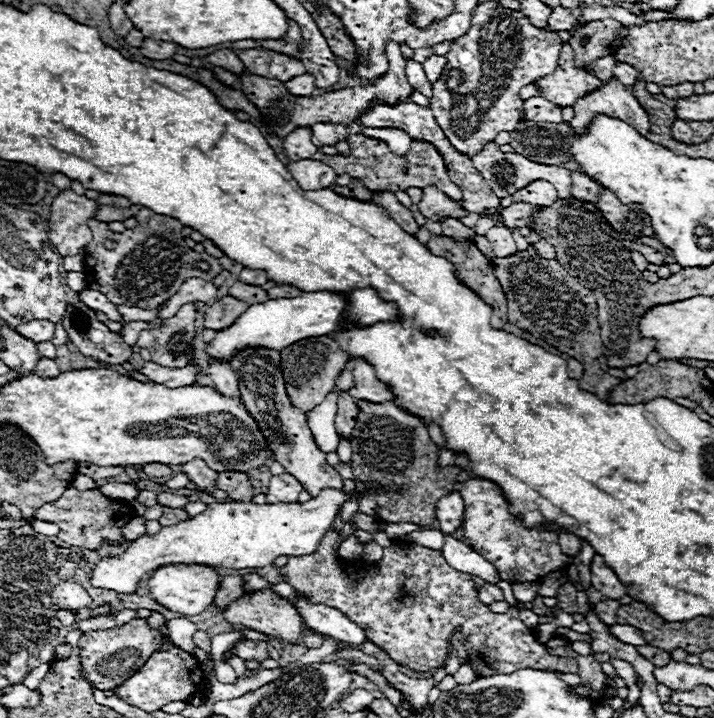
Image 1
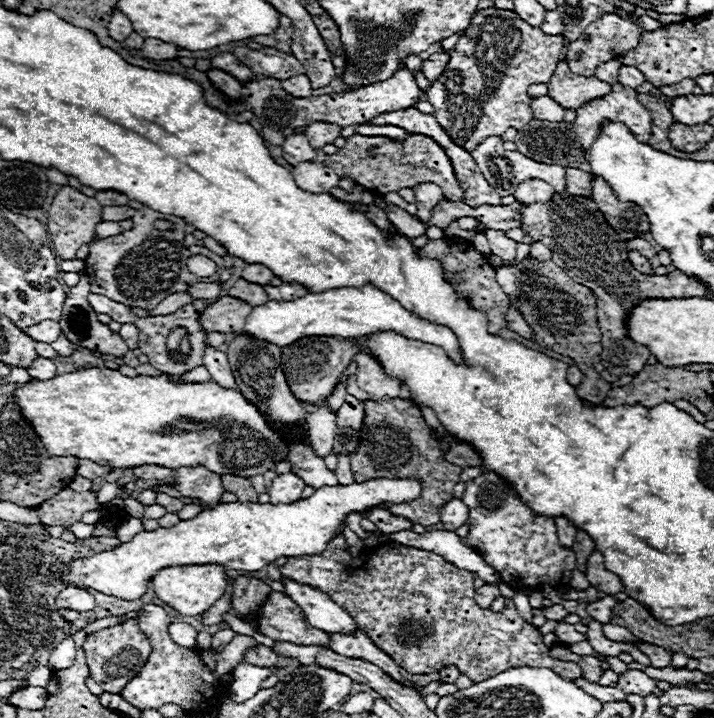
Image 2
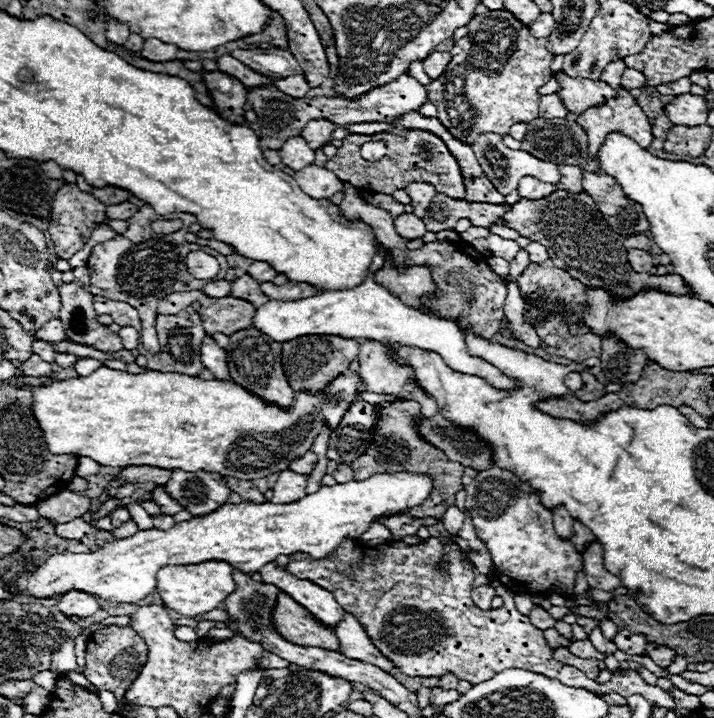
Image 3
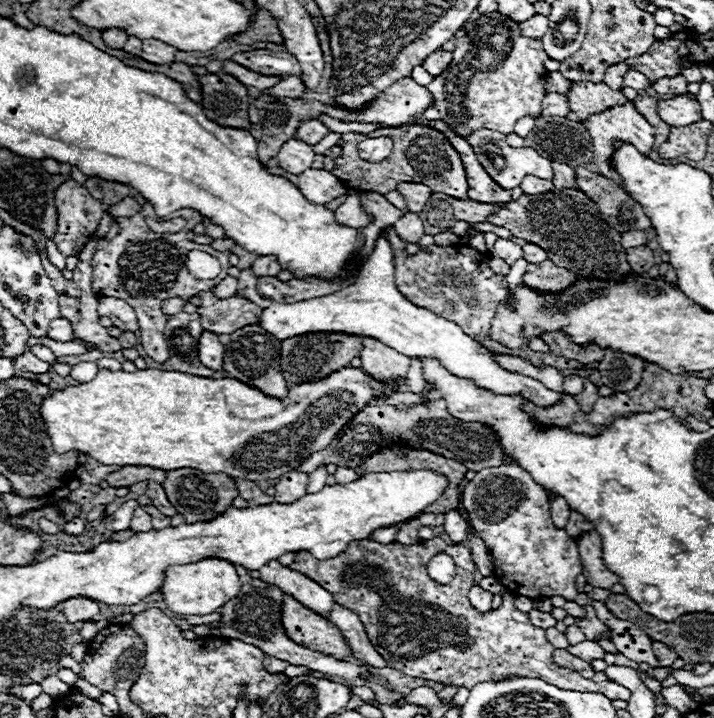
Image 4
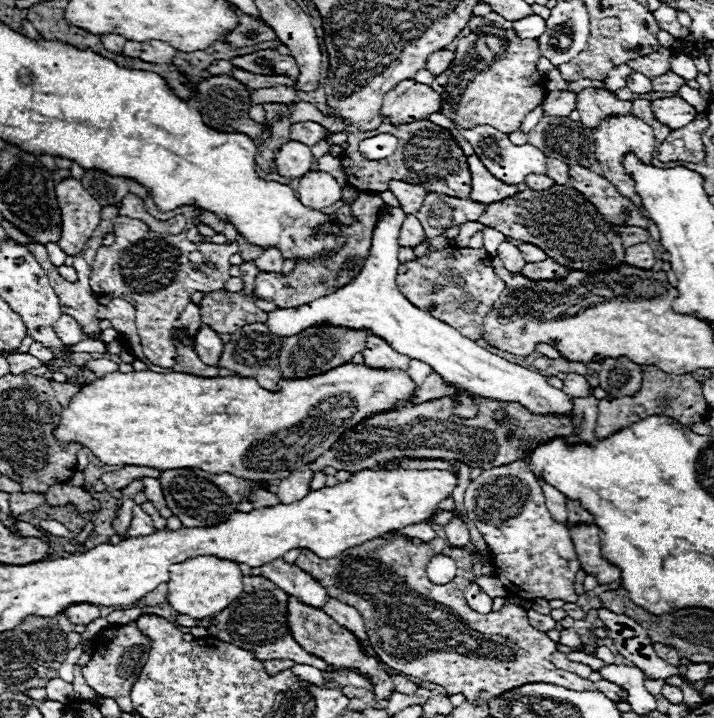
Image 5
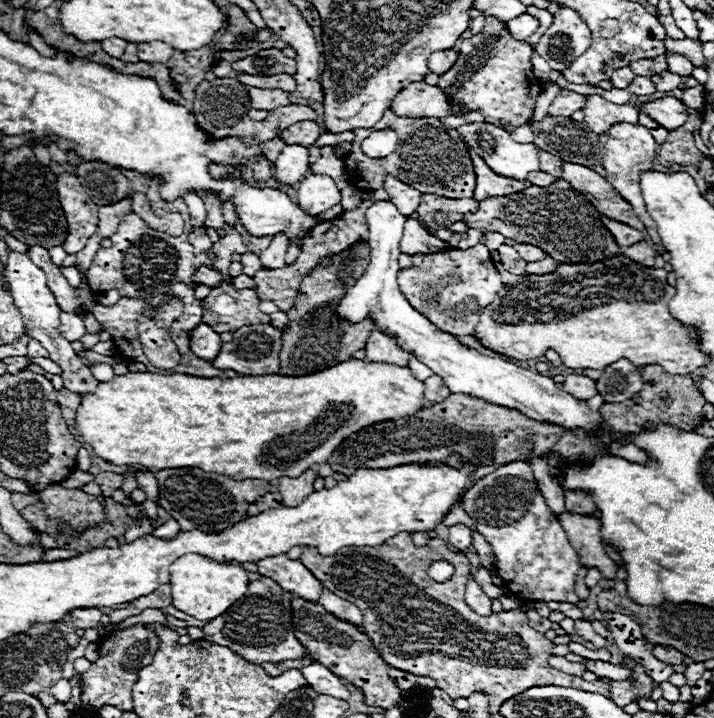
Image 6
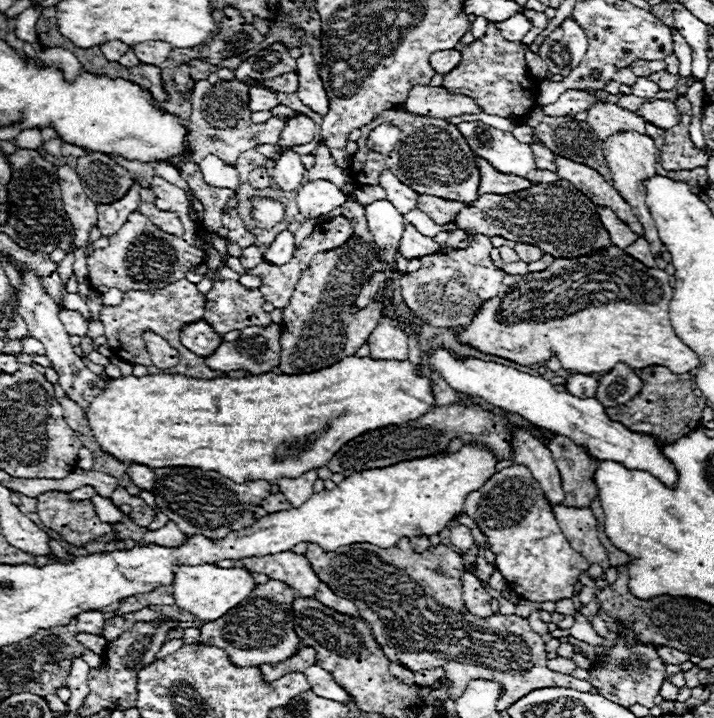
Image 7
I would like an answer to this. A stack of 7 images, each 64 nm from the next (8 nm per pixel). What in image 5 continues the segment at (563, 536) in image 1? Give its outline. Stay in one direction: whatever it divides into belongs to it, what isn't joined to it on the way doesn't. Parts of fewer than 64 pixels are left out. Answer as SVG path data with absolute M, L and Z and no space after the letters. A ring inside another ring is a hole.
M540 480L542 484L542 492L546 496L546 504L550 508L550 514L554 516L556 522L564 524L566 522L566 496L562 492L558 492L554 486L546 484L544 480Z

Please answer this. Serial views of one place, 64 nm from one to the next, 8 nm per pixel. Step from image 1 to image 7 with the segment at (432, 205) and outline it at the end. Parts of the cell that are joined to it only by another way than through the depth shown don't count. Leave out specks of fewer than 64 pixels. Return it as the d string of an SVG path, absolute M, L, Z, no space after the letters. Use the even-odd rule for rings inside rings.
M382 172L380 176L380 186L386 190L386 198L398 208L398 212L406 214L416 208L418 192L414 192L410 186L402 184L392 172Z

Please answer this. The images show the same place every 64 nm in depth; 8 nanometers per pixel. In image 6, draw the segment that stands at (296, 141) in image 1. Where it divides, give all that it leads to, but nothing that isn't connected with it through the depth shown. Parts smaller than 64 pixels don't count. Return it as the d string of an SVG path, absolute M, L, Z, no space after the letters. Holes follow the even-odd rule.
M286 144L274 162L274 176L286 184L296 184L310 172L308 148L300 144Z

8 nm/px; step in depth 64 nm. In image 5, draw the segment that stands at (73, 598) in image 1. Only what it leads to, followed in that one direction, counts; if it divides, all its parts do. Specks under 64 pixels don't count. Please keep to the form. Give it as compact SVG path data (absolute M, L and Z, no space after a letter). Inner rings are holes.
M82 602L82 604L70 604L64 610L64 614L68 616L68 620L72 624L84 624L86 626L86 624L90 624L92 620L96 620L100 616L100 608L94 606L94 604Z

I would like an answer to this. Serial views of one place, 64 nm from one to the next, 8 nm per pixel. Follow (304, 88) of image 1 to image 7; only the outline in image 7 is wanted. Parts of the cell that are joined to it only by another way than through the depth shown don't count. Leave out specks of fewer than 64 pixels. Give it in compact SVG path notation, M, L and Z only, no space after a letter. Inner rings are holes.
M250 86L250 110L258 112L258 110L272 110L274 106L280 104L280 100L276 98L276 92L270 92L266 88L258 88L258 86Z

